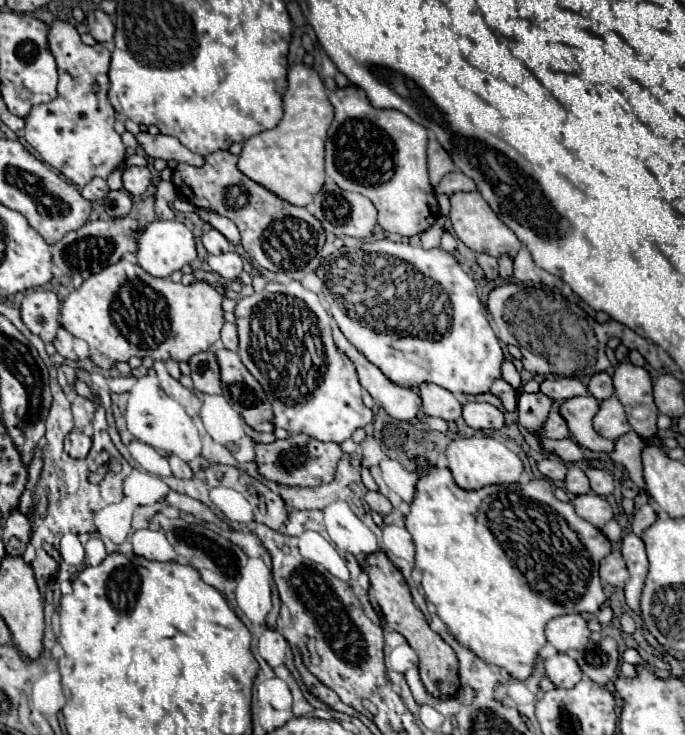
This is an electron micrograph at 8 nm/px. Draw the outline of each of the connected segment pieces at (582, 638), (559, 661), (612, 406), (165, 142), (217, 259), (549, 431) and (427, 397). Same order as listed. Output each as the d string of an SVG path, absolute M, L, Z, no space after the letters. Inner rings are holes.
M568 614L548 622L546 638L558 652L584 650L590 642L590 630L580 614Z
M556 654L552 658L546 658L544 668L546 668L548 678L558 688L574 688L584 676L580 672L580 666L576 664L576 660L570 658L568 654Z
M616 396L602 400L600 412L594 416L594 428L600 436L610 438L610 440L618 440L630 430L624 408Z
M140 132L138 136L140 146L144 148L144 152L150 158L164 158L164 160L176 160L176 162L186 162L190 166L200 168L204 164L204 158L200 154L190 152L180 140L176 140L174 136L164 136L164 134L148 134L148 132Z
M224 252L218 256L208 256L208 264L226 280L238 280L242 272L242 258L236 252Z
M558 406L552 408L552 412L550 412L550 416L548 416L548 420L546 420L544 428L542 428L542 436L544 438L556 438L556 440L570 436L570 430L566 426L566 420L558 412Z
M422 384L418 392L422 398L422 408L428 416L438 416L448 422L454 422L462 416L462 402L446 388L436 384Z

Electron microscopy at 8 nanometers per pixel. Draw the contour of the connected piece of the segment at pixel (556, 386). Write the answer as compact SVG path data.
M552 378L552 380L544 380L540 390L550 398L550 400L570 400L574 396L586 396L588 390L586 386L576 380L576 378Z

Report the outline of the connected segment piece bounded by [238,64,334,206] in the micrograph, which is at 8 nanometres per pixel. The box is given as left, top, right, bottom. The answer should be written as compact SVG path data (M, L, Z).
M294 64L288 70L284 118L276 128L250 136L244 142L238 160L240 172L290 204L308 206L324 186L324 142L332 120L334 108L326 96L320 74L306 64Z

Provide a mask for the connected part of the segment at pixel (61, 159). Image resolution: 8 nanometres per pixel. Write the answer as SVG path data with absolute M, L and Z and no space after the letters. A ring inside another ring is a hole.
M62 20L52 22L48 42L58 64L58 94L52 102L32 108L26 118L24 138L46 164L82 188L94 176L108 178L126 158L126 146L114 130L116 112L108 104L110 52L102 44L86 46L76 28Z

